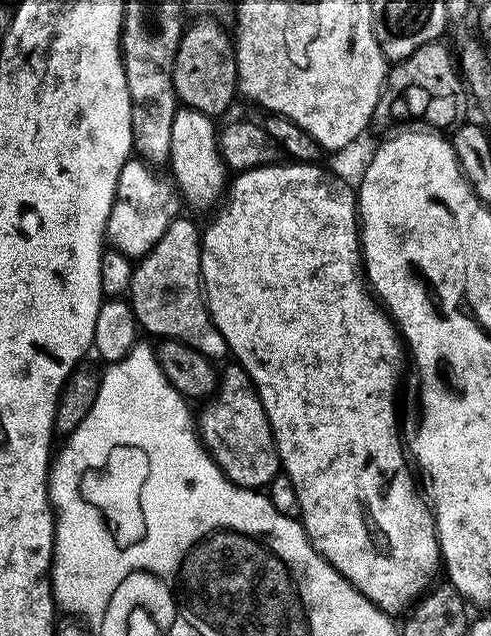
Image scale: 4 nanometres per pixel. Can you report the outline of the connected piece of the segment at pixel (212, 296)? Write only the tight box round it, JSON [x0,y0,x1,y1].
[202,161,439,617]

